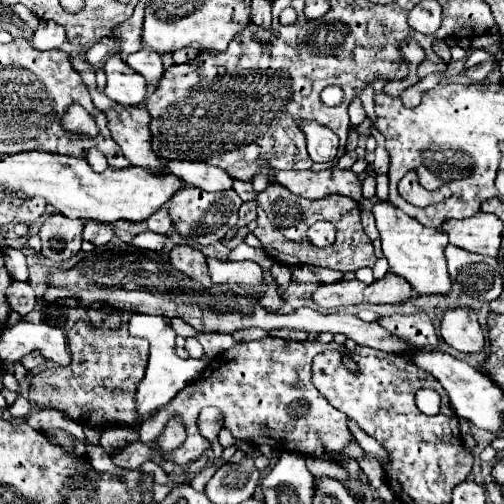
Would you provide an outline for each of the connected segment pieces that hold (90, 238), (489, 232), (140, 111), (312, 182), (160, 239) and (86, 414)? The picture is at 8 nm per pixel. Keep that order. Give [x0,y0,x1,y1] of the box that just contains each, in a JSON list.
[[83,220,115,246],[439,214,501,256],[105,106,163,168],[253,166,361,202],[133,232,165,252],[31,304,149,428]]

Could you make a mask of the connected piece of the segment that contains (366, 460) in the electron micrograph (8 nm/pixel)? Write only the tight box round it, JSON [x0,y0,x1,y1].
[357,454,385,488]

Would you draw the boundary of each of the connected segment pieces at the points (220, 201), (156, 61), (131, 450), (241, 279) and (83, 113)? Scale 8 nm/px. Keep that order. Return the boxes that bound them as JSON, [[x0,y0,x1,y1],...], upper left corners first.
[[167,184,243,248],[125,50,163,84],[111,442,153,472],[207,260,265,284],[61,104,99,138]]

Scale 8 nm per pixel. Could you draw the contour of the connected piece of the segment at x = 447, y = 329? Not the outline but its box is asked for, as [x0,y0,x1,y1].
[441,310,485,354]

